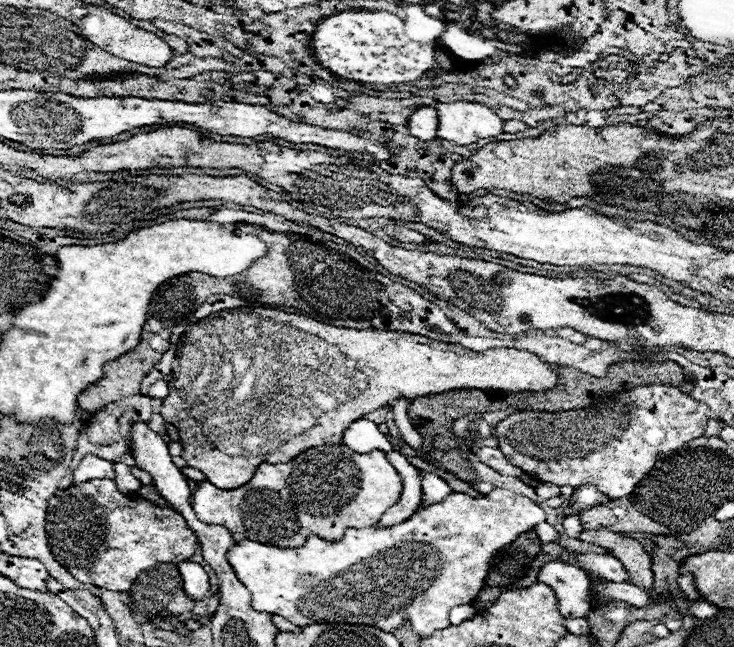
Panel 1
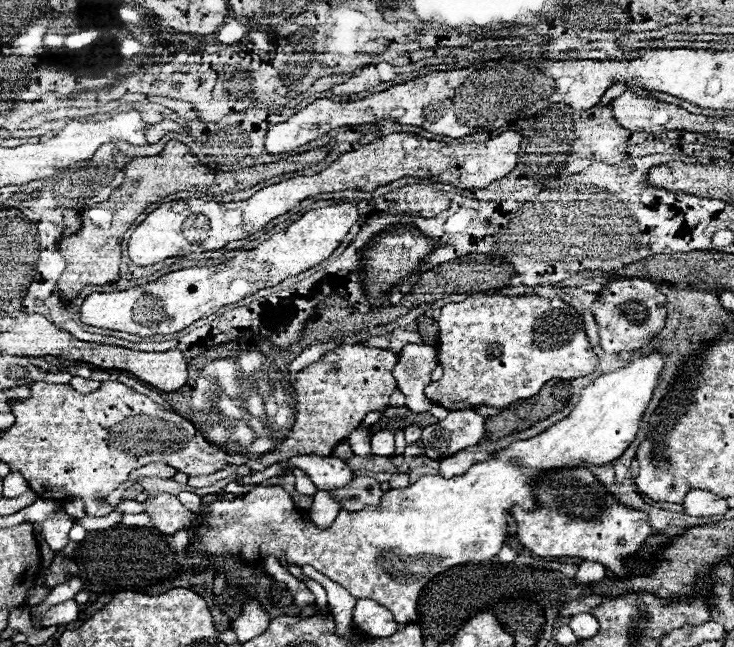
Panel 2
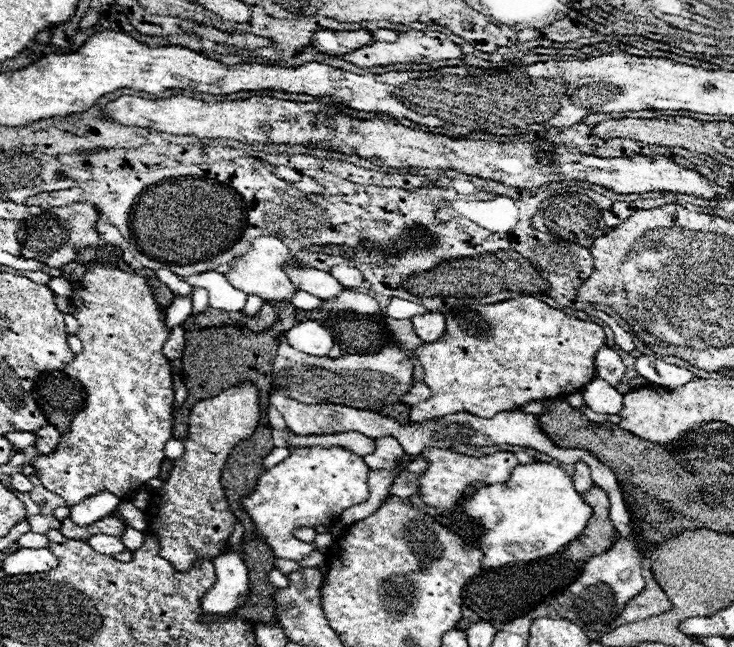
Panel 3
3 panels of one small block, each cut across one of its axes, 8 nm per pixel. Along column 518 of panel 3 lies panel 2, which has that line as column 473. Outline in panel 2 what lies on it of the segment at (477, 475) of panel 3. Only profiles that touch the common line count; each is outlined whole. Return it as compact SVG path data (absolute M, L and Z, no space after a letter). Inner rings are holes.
M460 450L452 456L446 456L440 460L440 476L450 478L450 476L460 476L464 474L470 466L474 466L476 462L484 462L486 458L490 458L488 452L470 452L470 450Z

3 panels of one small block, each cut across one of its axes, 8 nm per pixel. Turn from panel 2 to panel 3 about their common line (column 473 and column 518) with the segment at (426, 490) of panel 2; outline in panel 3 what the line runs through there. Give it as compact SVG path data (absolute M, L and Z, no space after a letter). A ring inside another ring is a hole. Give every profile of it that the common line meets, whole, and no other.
M546 462L516 466L508 482L484 486L468 496L462 502L462 512L480 526L476 544L484 552L482 568L550 556L578 538L592 516L592 508L574 490L572 478Z

